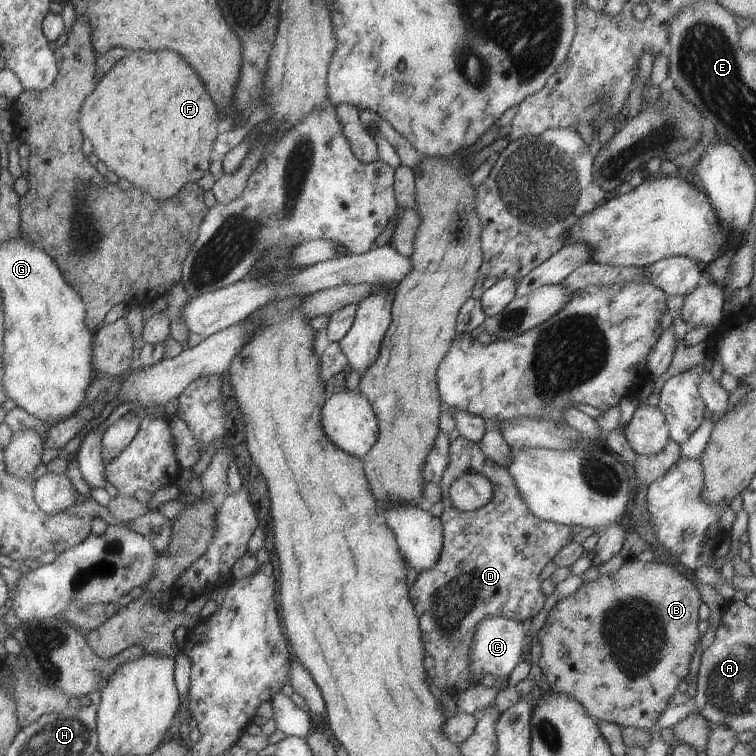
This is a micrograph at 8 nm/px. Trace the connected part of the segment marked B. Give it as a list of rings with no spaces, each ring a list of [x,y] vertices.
[[[628,558],[626,562],[612,576],[600,575],[591,582],[582,583],[582,586],[568,598],[559,600],[552,608],[546,618],[546,624],[535,634],[542,644],[542,655],[537,665],[542,669],[543,675],[550,688],[558,694],[566,694],[580,702],[586,708],[586,714],[598,720],[607,720],[621,726],[634,726],[634,728],[645,728],[650,730],[658,722],[660,714],[664,712],[670,698],[678,688],[678,684],[688,676],[688,668],[692,662],[692,656],[698,644],[700,632],[698,631],[698,608],[702,604],[700,592],[689,576],[680,574],[668,563],[640,562],[636,558]]]

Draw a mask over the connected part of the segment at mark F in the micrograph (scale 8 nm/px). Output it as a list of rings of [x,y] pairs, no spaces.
[[[140,50],[132,51],[130,56],[122,57],[114,66],[105,73],[104,77],[97,81],[95,89],[84,99],[81,108],[81,117],[79,118],[80,130],[88,140],[93,144],[93,152],[102,160],[112,172],[116,172],[120,178],[126,178],[128,182],[132,182],[133,186],[148,193],[154,200],[168,200],[174,194],[178,194],[186,183],[197,182],[208,172],[212,160],[212,144],[218,136],[218,110],[212,104],[212,98],[208,96],[208,90],[204,88],[202,80],[196,76],[196,72],[192,70],[192,66],[182,58],[176,56],[176,52],[140,52]]]

